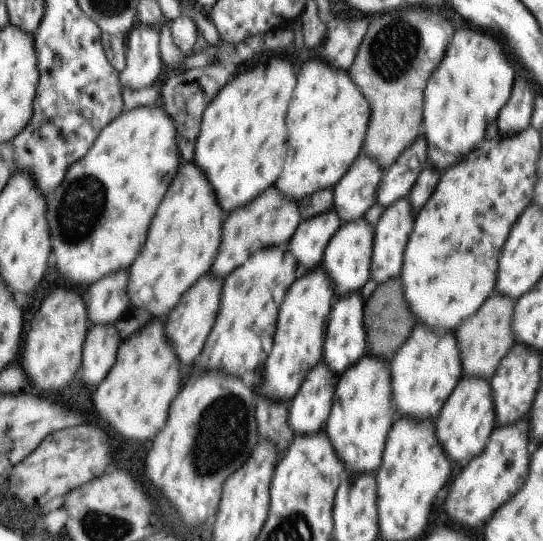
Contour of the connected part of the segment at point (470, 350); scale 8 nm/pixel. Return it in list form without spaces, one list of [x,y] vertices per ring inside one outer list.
[[[495,292],[488,302],[471,319],[465,321],[455,334],[460,346],[463,377],[491,381],[501,362],[516,345],[512,330],[516,302]]]

